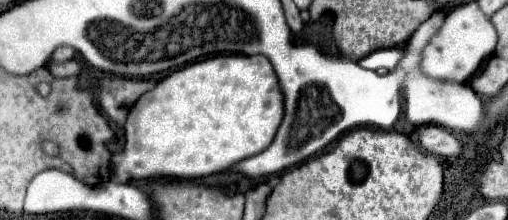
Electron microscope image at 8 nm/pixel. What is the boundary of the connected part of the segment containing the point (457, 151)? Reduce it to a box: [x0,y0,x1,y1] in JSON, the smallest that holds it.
[419,127,463,157]

